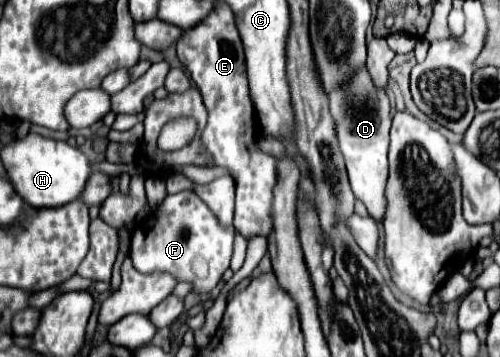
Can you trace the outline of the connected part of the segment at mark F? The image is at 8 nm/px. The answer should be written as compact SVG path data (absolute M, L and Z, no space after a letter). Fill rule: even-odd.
M177 192L163 200L159 212L137 224L131 234L129 258L143 274L167 272L175 276L177 282L189 282L191 292L205 294L219 284L223 272L229 268L233 238L235 228L221 226L215 214L207 208L207 204L201 202L195 192Z

